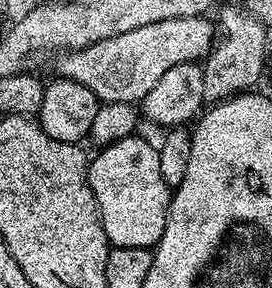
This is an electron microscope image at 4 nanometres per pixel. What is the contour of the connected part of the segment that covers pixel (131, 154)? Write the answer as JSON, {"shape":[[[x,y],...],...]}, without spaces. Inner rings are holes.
{"shape":[[[128,136],[117,140],[113,144],[102,147],[99,155],[90,159],[87,175],[89,184],[93,188],[93,196],[97,200],[99,215],[105,228],[105,236],[111,246],[124,246],[125,248],[137,248],[145,246],[154,247],[159,237],[165,232],[167,223],[167,212],[171,208],[172,191],[167,186],[165,179],[161,176],[161,160],[159,151],[154,145],[152,147],[140,136]]]}

